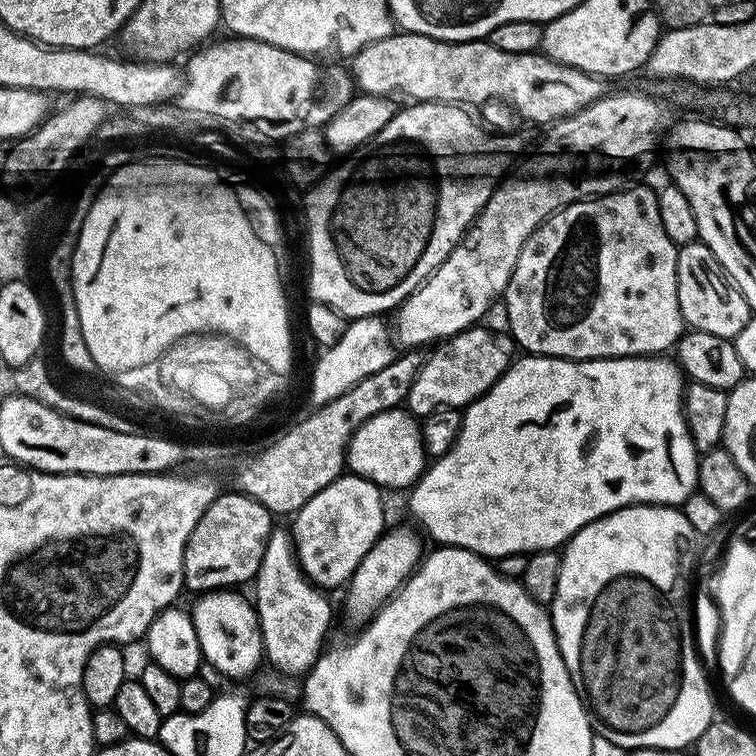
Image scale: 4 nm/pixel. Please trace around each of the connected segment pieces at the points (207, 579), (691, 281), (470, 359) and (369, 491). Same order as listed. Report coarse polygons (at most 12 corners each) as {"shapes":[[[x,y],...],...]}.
{"shapes":[[[239,490],[202,514],[184,587],[255,581],[273,513]],[[678,248],[689,329],[727,340],[754,316],[718,258]],[[473,326],[423,357],[417,418],[465,409],[514,359],[511,335]],[[342,474],[290,524],[313,584],[343,589],[385,531],[382,490]]]}

